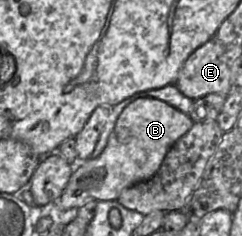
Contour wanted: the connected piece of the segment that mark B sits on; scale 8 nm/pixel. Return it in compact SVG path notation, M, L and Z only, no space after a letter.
M139 98L119 115L103 152L96 158L78 162L57 202L61 220L91 200L117 200L120 193L154 176L170 147L193 125L189 115L156 98Z

